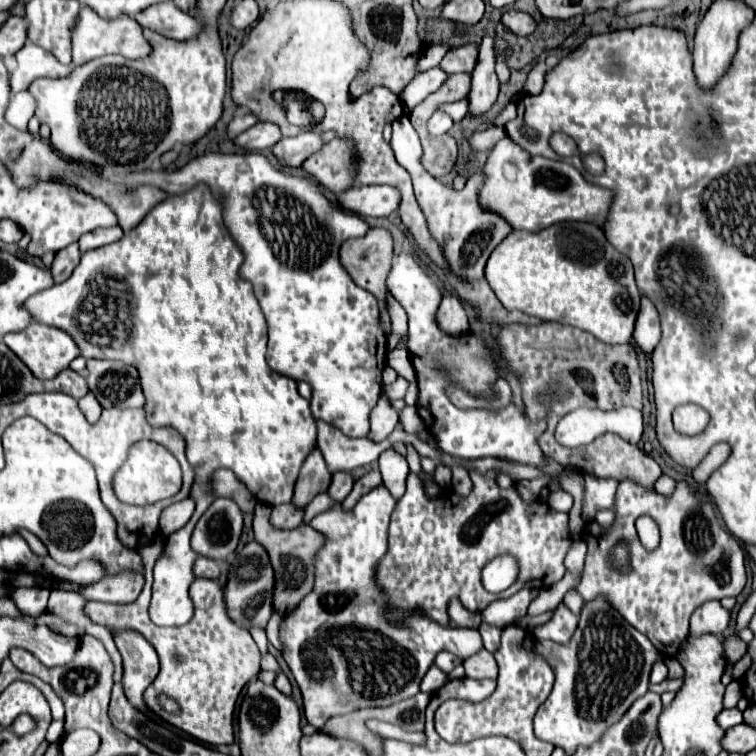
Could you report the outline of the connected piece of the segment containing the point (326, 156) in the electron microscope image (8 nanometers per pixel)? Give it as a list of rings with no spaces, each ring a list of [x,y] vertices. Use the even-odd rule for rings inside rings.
[[[333,138],[319,152],[309,156],[301,166],[307,176],[321,184],[321,188],[339,196],[349,186],[353,186],[353,160],[351,144],[347,140]]]

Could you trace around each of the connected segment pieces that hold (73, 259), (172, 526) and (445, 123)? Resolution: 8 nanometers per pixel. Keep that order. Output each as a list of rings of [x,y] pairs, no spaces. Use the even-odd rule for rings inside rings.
[[[71,244],[71,246],[67,246],[67,248],[63,248],[63,250],[59,250],[55,254],[55,260],[53,260],[51,268],[49,268],[55,284],[65,282],[71,276],[71,272],[79,264],[79,258],[81,258],[81,252],[79,252],[77,244]]]
[[[191,498],[187,500],[181,500],[179,504],[169,504],[165,510],[163,510],[163,516],[159,518],[159,534],[163,536],[169,536],[173,534],[175,530],[183,528],[191,514],[193,514],[193,508],[195,508],[195,502]]]
[[[441,112],[433,114],[433,116],[431,116],[431,120],[427,122],[427,128],[429,128],[429,132],[431,132],[433,136],[439,136],[439,134],[449,132],[449,128],[451,128],[451,126],[453,126],[451,118],[449,118],[447,114],[441,114]]]

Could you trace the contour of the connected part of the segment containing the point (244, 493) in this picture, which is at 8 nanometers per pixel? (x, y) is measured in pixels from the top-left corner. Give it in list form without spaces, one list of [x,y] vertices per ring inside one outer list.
[[[219,470],[219,472],[215,472],[215,476],[213,476],[213,480],[211,480],[211,488],[215,490],[215,496],[233,498],[243,512],[253,514],[255,498],[249,494],[249,490],[247,490],[247,488],[235,478],[235,474],[231,474],[229,470]]]

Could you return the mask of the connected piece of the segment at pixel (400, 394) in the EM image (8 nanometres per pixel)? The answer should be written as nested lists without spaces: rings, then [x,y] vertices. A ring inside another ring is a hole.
[[[397,378],[391,386],[385,386],[385,394],[399,400],[399,398],[405,398],[407,388],[409,388],[409,382],[405,378]]]

